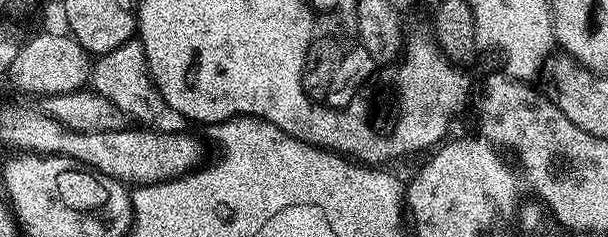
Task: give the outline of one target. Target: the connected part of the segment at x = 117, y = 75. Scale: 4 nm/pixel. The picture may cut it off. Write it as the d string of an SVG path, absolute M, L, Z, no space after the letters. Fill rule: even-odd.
M133 36L130 40L126 40L126 44L118 44L118 48L114 48L114 52L109 54L101 54L91 63L90 66L90 86L99 92L106 100L110 100L129 119L136 118L141 127L155 131L157 134L183 134L189 129L190 123L188 119L182 116L182 112L178 112L175 108L170 108L170 104L166 104L166 100L158 91L155 84L152 83L152 77L148 75L148 61L144 55L144 49L140 43L139 37Z

